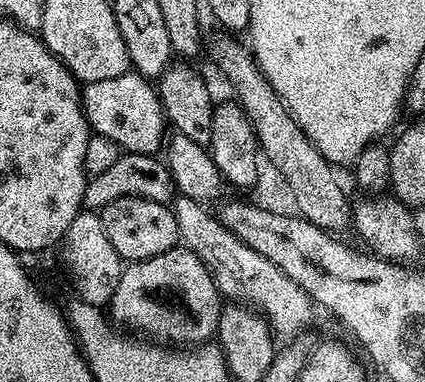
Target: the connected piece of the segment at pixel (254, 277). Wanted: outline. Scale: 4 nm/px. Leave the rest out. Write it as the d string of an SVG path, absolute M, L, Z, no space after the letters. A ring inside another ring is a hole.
M180 194L171 201L170 207L178 222L179 243L202 258L225 301L242 304L259 312L270 322L273 333L296 334L307 329L304 327L312 320L314 305L302 286L286 278L286 274L282 274L274 262L240 241L213 213L211 216L204 209L207 207L201 201Z

